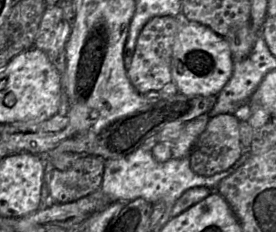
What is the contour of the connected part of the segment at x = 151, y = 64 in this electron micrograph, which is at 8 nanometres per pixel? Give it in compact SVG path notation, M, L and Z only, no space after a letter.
M159 16L149 20L141 30L130 68L127 70L127 76L132 86L140 95L150 91L158 92L166 84L172 82L172 48L182 23L183 17Z

